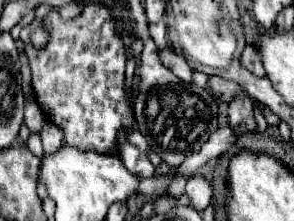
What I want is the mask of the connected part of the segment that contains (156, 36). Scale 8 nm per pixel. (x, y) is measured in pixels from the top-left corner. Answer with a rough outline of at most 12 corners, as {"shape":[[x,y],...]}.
{"shape":[[163,20],[149,23],[149,32],[160,51],[166,43],[167,25]]}

